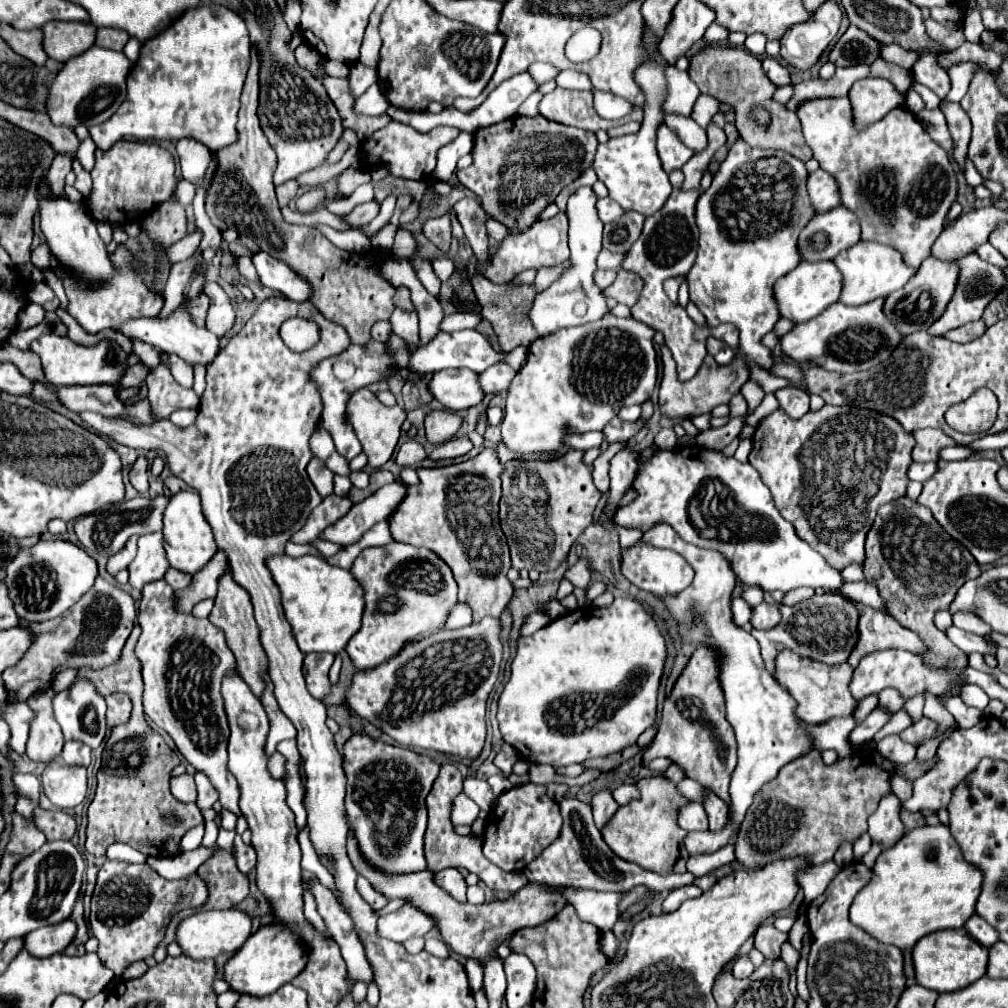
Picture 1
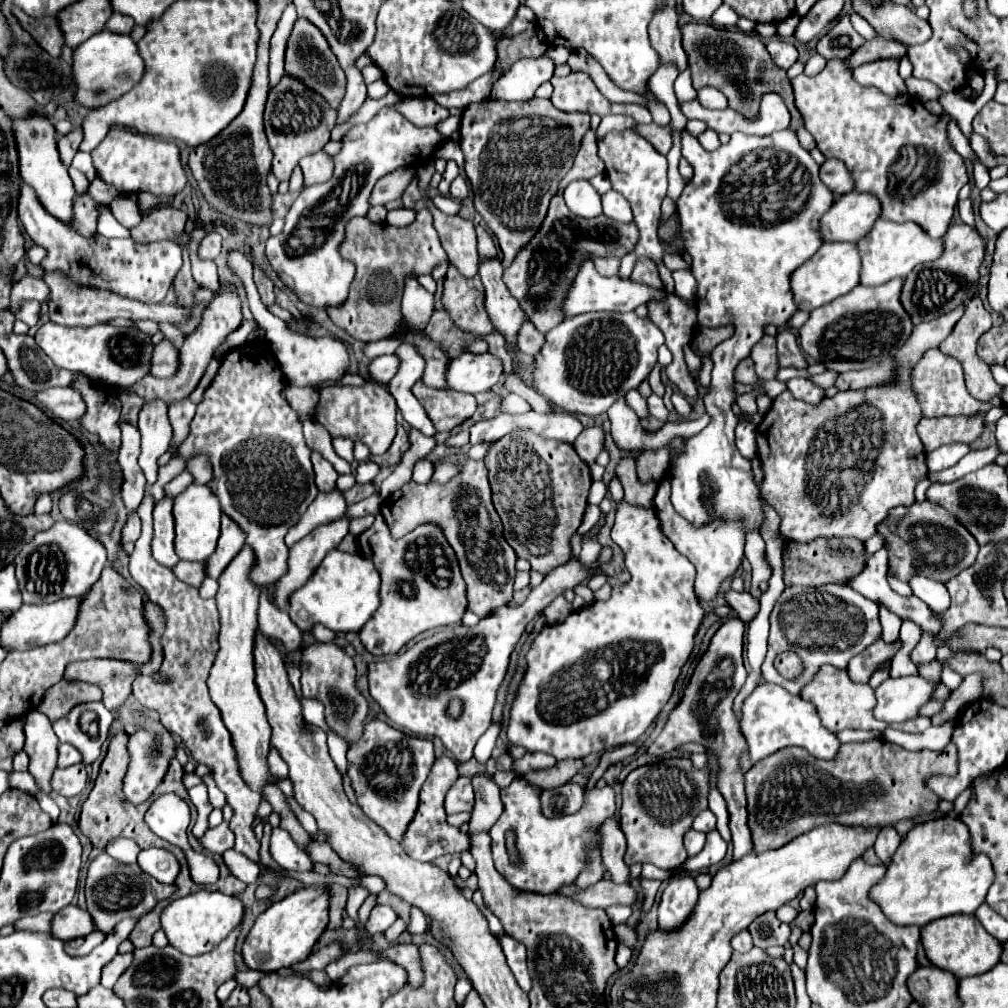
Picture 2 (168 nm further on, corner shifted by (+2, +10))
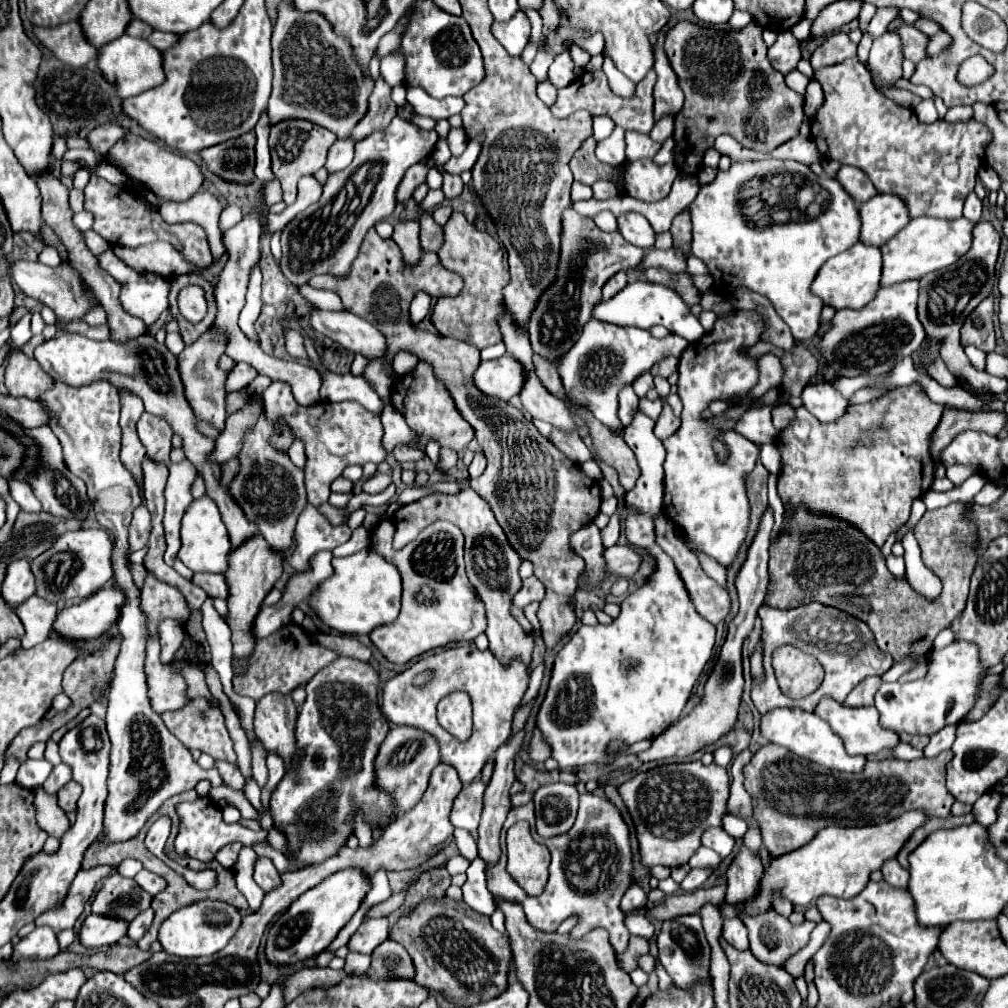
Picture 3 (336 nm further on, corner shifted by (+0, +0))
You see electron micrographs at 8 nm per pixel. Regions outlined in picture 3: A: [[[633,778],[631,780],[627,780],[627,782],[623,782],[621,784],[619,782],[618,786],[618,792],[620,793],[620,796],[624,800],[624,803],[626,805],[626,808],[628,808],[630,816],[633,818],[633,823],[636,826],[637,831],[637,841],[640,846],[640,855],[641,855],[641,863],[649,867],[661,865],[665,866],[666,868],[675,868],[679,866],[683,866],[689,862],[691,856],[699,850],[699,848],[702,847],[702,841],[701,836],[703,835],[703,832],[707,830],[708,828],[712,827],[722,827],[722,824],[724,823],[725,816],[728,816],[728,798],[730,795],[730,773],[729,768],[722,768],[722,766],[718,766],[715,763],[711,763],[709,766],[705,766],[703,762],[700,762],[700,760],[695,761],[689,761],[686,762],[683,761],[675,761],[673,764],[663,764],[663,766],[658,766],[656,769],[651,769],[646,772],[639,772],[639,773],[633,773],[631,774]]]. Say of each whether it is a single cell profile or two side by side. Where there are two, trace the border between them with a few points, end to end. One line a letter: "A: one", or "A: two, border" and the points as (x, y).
A: one

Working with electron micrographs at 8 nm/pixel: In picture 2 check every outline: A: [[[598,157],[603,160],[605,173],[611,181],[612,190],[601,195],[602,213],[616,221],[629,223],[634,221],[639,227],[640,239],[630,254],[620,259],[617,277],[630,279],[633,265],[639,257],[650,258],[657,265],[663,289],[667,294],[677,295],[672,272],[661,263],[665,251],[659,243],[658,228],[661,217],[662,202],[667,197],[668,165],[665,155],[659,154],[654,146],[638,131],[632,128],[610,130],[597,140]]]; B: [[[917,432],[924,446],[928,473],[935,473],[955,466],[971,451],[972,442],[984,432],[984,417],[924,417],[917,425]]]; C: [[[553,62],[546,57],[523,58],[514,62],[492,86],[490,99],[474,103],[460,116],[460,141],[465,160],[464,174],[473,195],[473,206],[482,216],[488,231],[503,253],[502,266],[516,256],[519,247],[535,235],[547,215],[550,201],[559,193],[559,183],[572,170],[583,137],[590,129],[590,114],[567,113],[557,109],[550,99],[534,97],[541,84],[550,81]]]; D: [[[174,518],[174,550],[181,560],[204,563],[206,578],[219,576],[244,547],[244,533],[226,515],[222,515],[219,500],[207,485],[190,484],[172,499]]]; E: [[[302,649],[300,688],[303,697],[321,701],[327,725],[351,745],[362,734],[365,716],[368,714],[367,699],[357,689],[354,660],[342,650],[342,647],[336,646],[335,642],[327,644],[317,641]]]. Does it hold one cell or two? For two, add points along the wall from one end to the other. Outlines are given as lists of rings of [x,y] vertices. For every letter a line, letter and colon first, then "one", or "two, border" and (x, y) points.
A: two, border (612, 189), (618, 191), (626, 199), (633, 220)
B: two, border (969, 445), (961, 442), (950, 443), (936, 447), (925, 454)
C: two, border (534, 97), (523, 101), (490, 99)
D: two, border (222, 515), (219, 520), (219, 534), (215, 547), (205, 562)
E: one

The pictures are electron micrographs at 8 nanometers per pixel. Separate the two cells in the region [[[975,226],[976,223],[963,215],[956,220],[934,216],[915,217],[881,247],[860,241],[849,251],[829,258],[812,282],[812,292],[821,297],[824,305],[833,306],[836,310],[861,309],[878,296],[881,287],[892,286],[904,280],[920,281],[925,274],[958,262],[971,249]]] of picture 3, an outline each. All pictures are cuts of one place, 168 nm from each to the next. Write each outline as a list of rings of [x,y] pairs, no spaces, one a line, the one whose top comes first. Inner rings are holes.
[[[963,215],[956,220],[946,220],[934,216],[918,216],[909,222],[903,230],[897,232],[891,240],[880,247],[882,253],[881,285],[892,286],[904,280],[920,281],[925,274],[948,268],[964,256],[973,242],[973,229],[976,223]]]
[[[857,242],[849,251],[832,256],[821,266],[815,281],[812,282],[812,292],[821,297],[826,306],[834,309],[861,309],[869,304],[880,291],[882,276],[882,253],[880,247]]]

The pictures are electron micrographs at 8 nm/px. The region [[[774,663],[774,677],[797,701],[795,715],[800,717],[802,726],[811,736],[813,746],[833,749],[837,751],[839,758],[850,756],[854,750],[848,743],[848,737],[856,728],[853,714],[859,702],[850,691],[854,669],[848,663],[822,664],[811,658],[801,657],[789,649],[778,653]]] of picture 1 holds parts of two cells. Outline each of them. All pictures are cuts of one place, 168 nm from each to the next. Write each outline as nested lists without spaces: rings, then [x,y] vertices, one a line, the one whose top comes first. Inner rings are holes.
[[[789,649],[778,653],[774,663],[774,677],[797,701],[795,715],[800,717],[802,723],[819,725],[832,718],[847,719],[857,709],[859,701],[854,699],[850,691],[854,669],[848,663],[822,664],[811,658],[801,657]]]
[[[854,716],[847,719],[832,718],[825,724],[809,725],[802,723],[806,732],[811,736],[813,746],[823,746],[837,751],[839,758],[850,756],[854,751],[848,743],[851,731],[856,728]]]

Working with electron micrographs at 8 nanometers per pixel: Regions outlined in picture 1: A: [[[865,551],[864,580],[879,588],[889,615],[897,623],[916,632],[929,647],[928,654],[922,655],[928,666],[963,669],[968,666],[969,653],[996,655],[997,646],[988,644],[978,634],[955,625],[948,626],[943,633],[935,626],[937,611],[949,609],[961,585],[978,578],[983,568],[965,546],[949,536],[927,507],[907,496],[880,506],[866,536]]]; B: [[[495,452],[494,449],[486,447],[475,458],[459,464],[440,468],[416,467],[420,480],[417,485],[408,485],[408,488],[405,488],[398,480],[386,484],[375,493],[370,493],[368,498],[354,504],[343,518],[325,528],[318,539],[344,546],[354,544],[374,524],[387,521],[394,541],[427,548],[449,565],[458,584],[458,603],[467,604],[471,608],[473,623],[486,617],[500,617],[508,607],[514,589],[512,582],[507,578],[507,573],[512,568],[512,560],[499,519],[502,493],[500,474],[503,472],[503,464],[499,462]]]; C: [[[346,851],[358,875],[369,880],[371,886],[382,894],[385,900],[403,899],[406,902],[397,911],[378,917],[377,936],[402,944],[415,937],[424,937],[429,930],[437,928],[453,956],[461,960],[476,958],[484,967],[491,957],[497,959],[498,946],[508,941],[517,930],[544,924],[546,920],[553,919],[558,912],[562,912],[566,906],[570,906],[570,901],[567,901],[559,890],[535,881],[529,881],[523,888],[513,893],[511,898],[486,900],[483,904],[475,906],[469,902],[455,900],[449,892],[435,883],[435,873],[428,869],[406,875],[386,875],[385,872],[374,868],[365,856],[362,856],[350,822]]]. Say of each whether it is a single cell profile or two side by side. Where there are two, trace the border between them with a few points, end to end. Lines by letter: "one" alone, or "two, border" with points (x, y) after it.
A: two, border (945, 633), (946, 637), (956, 647), (968, 653)
B: two, border (406, 488), (404, 498), (388, 516), (387, 520)
C: two, border (405, 903), (411, 904), (429, 915), (434, 921), (434, 927)

